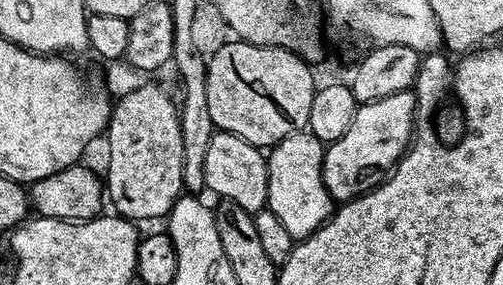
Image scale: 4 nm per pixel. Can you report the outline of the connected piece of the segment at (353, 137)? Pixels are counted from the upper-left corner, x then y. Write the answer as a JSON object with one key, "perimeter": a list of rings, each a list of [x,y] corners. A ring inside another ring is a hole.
{"perimeter":[[[406,91],[375,99],[366,105],[358,104],[355,119],[351,119],[351,127],[347,127],[347,135],[326,144],[321,174],[334,202],[352,201],[362,193],[370,193],[386,180],[393,166],[405,156],[415,133],[413,108],[419,105],[418,98],[416,101],[413,95]]]}

